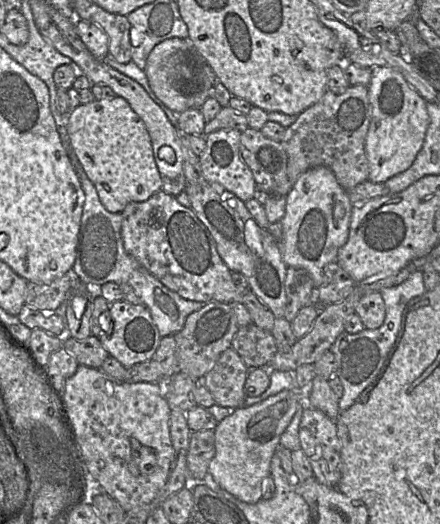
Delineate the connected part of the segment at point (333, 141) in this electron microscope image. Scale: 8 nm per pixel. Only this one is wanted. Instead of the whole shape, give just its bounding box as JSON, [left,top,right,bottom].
[280,85,370,191]

